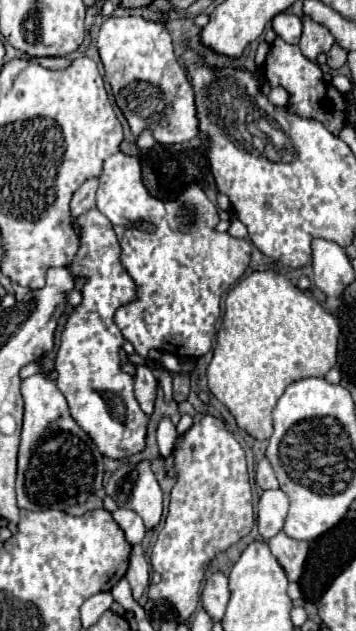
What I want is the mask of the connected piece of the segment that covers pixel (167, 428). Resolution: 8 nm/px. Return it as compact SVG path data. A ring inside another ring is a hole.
M163 418L159 428L157 428L157 444L159 444L159 450L161 450L161 456L167 458L171 456L173 448L175 448L175 440L177 440L177 430L175 426L171 424L169 418Z

